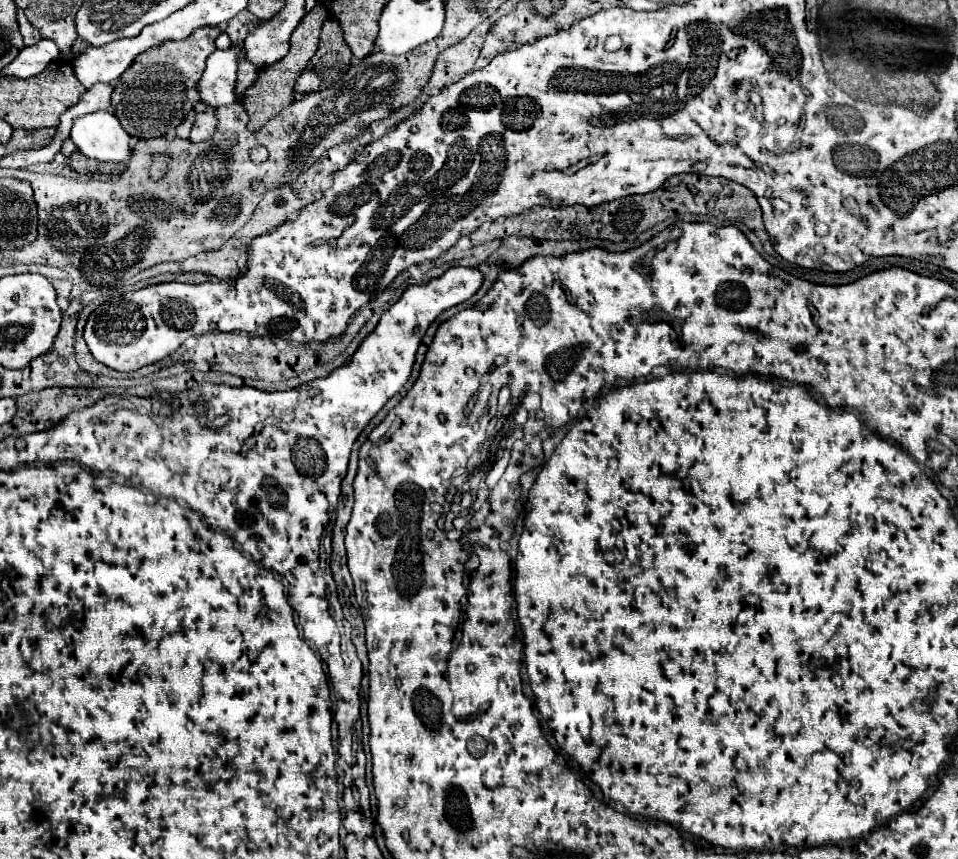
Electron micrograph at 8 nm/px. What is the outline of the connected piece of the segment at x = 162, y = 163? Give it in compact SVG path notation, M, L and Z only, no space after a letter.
M157 153L157 155L153 155L153 163L151 163L151 171L149 171L153 181L161 181L165 177L169 161L171 161L169 153Z

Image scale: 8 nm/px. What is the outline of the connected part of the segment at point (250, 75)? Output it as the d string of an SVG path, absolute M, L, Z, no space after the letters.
M241 63L239 71L237 71L237 101L241 101L241 95L247 87L253 85L253 81L257 79L257 67L251 63Z

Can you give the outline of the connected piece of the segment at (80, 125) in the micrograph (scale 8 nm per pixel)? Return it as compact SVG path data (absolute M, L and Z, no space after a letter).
M95 111L75 119L71 139L83 155L97 161L127 161L133 155L129 133L111 111Z

